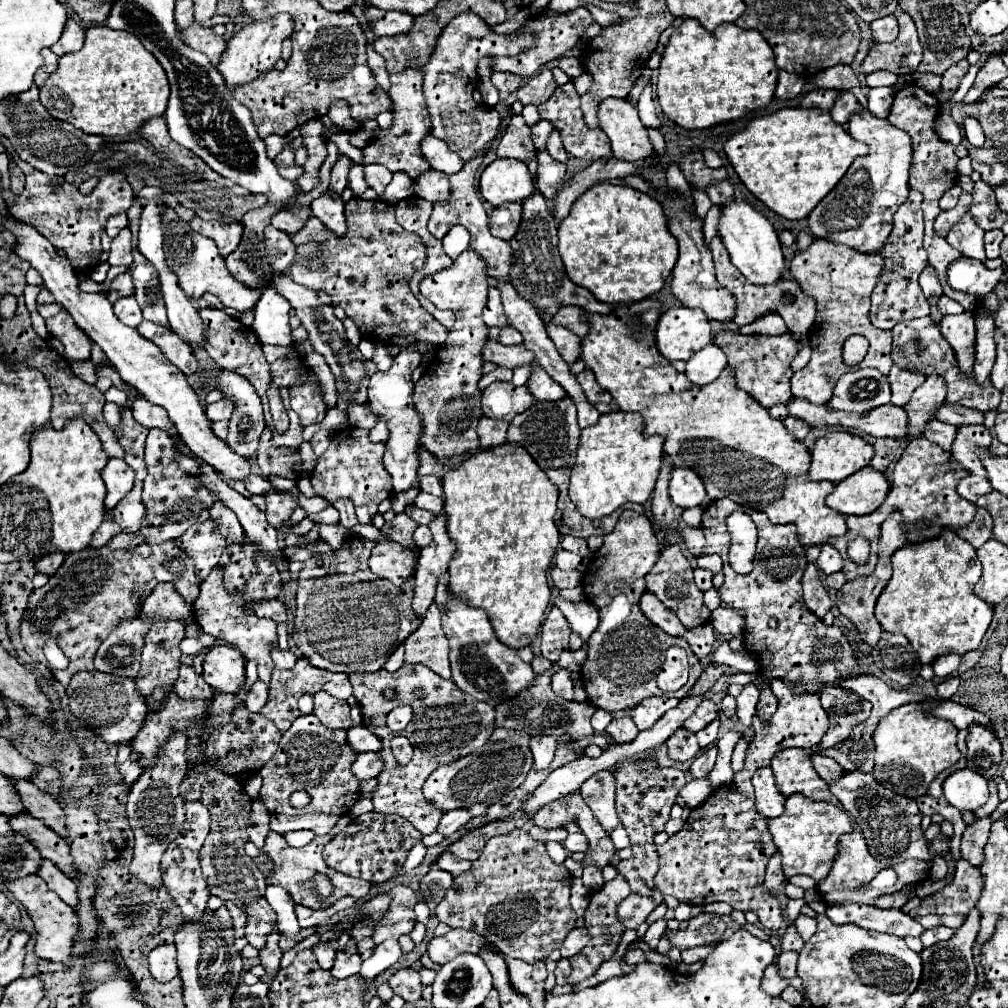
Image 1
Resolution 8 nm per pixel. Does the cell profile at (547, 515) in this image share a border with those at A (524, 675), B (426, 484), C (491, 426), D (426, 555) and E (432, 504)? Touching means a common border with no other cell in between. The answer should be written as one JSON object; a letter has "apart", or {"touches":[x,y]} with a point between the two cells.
{"A":{"touches":[487,617]},"B":{"touches":[442,487]},"C":{"touches":[492,447]},"D":{"touches":[450,538]},"E":{"touches":[444,503]}}

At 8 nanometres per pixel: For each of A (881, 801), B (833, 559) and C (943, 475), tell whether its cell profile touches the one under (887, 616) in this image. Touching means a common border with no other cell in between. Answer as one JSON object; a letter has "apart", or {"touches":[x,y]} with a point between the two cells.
{"A":"apart","B":"apart","C":{"touches":[933,536]}}

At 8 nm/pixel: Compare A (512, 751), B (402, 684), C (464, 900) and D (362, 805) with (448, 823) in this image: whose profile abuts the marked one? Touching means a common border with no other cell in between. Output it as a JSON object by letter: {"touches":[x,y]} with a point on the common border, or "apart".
{"A":{"touches":[462,808]},"B":{"touches":[439,821]},"C":"apart","D":"apart"}

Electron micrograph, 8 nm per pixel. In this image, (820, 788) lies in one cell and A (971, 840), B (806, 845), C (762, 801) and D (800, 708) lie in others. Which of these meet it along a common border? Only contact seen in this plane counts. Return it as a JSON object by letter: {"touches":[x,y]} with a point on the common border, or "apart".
{"A":"apart","B":{"touches":[808,797]},"C":{"touches":[775,783]},"D":{"touches":[787,748]}}

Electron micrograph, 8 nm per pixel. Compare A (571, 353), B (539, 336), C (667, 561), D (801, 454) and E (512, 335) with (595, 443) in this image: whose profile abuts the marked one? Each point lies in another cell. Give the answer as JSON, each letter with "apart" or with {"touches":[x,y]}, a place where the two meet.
{"A":"apart","B":{"touches":[592,425]},"C":"apart","D":{"touches":[643,426]},"E":"apart"}

